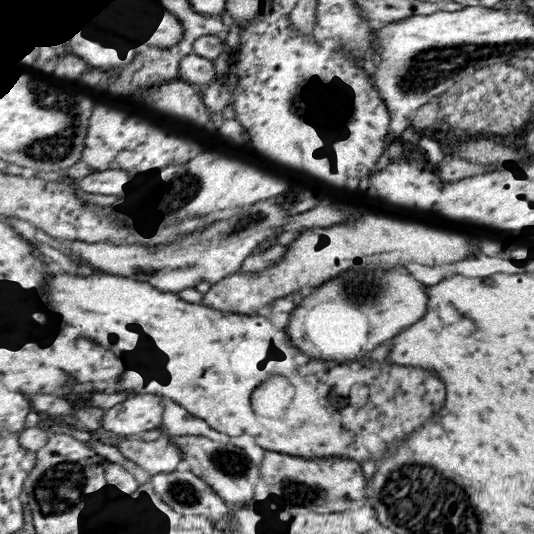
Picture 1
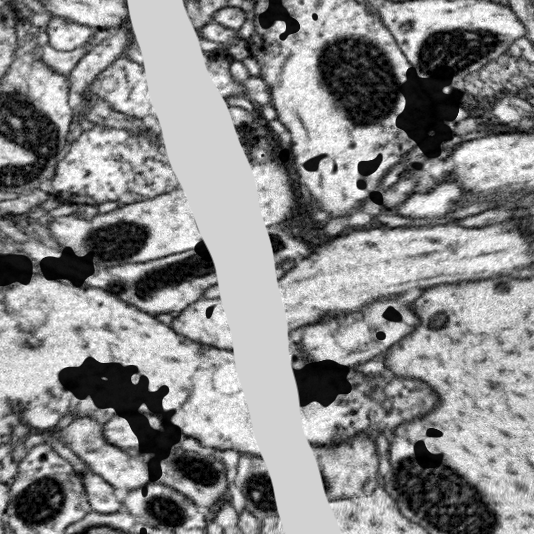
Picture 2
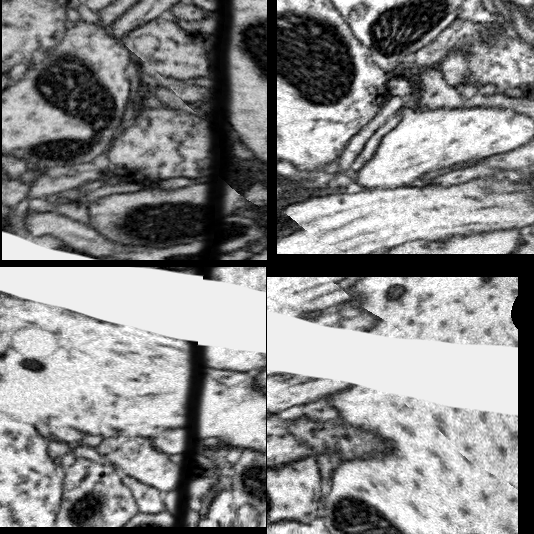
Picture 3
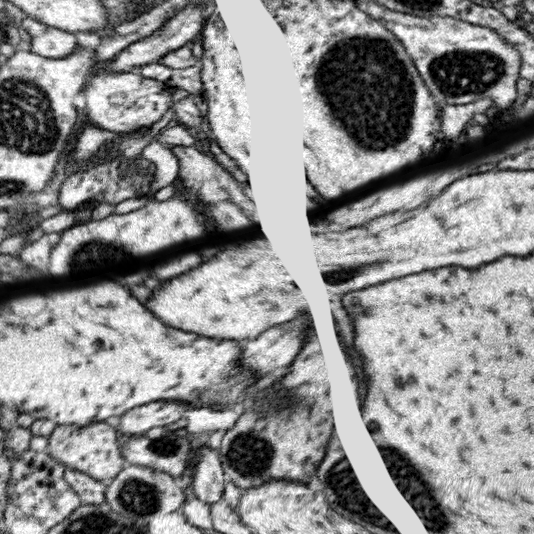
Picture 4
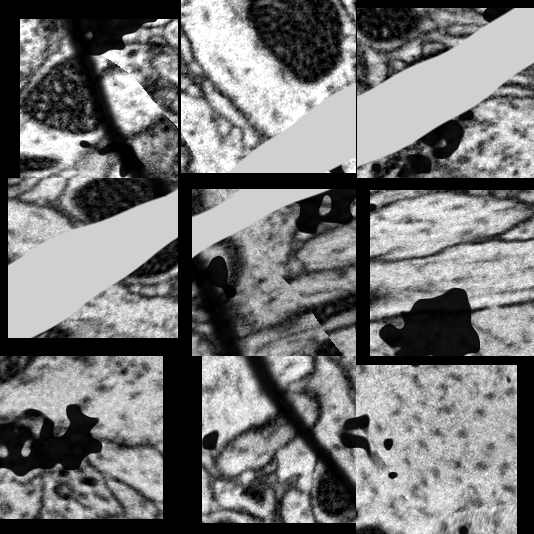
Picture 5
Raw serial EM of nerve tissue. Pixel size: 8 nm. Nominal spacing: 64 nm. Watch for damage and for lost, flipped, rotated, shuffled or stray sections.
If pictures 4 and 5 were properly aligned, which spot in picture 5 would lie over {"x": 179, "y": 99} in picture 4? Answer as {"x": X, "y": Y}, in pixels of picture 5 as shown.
{"x": 171, "y": 59}

